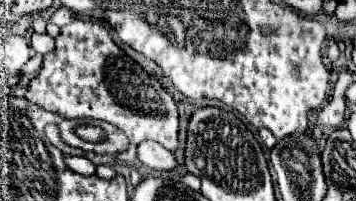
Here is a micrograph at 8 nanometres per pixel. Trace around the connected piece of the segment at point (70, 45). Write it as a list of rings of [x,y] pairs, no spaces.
[[[74,18],[62,28],[54,52],[44,56],[40,74],[30,80],[26,98],[28,102],[64,118],[104,120],[120,128],[130,140],[128,150],[120,154],[86,152],[84,156],[96,166],[112,162],[134,164],[136,146],[144,140],[160,142],[168,150],[176,150],[178,146],[178,110],[174,98],[156,78],[130,60],[98,22]]]

